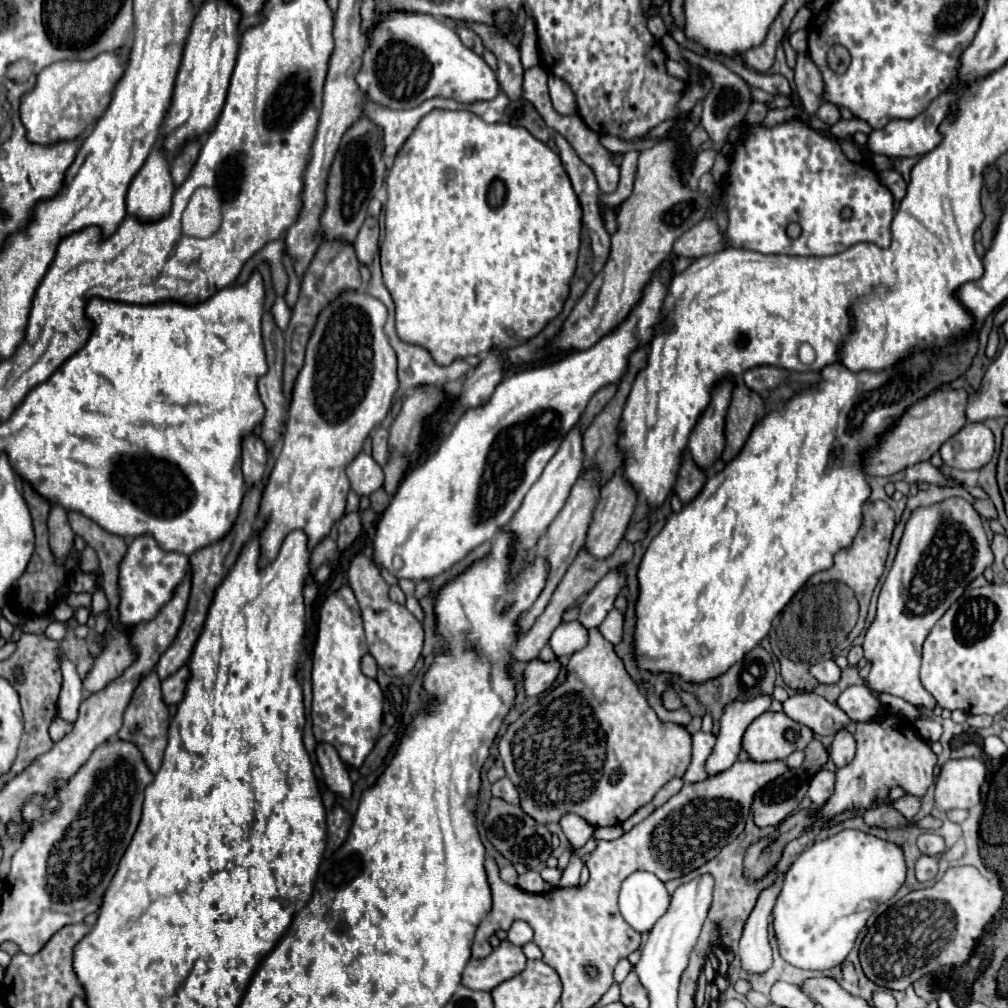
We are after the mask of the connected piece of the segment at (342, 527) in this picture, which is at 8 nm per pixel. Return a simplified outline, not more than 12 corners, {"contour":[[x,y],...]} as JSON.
{"contour":[[348,512],[338,524],[338,548],[360,534],[360,512]]}

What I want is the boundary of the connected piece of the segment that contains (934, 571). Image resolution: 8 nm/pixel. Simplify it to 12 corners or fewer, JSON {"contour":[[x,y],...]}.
{"contour":[[974,506],[912,510],[862,642],[930,710],[922,642],[994,554]]}

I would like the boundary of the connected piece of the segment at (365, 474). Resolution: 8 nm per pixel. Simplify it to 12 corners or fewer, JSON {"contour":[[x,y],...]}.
{"contour":[[360,452],[346,468],[352,490],[370,496],[384,484],[384,472]]}

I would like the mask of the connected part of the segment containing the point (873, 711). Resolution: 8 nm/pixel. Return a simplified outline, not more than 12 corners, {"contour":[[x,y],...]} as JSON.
{"contour":[[866,684],[846,688],[838,700],[854,722],[882,714]]}

